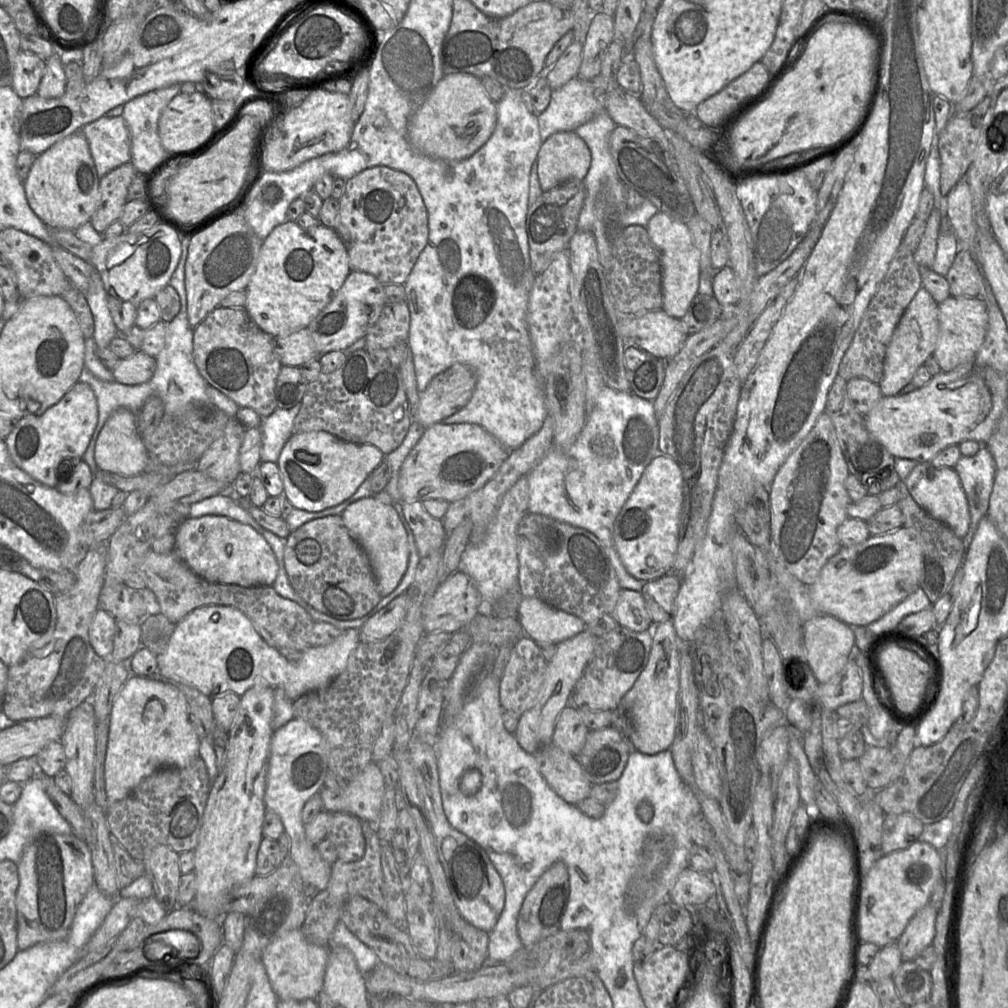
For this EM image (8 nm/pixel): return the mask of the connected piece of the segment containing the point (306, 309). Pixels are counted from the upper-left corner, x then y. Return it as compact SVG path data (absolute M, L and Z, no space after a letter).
M286 220L276 226L263 240L257 264L246 292L245 310L252 321L273 338L288 336L306 328L330 303L351 272L347 249L334 228L318 224L301 228L295 221Z

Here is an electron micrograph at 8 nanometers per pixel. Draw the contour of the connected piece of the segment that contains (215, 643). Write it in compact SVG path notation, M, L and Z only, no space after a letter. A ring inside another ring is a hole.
M205 605L198 607L187 614L182 620L175 624L174 631L169 639L168 645L165 651L157 656L157 674L161 679L164 679L173 684L183 683L194 687L210 699L220 696L225 693L233 692L241 697L248 689L254 685L267 685L273 689L282 688L285 695L292 701L299 698L304 693L321 690L326 688L338 675L340 675L347 667L349 656L356 649L360 643L360 636L358 629L347 629L342 631L342 633L331 643L323 646L310 646L302 652L301 659L296 663L289 662L277 649L269 646L265 640L260 636L260 634L255 629L251 620L243 614L240 610L224 605Z

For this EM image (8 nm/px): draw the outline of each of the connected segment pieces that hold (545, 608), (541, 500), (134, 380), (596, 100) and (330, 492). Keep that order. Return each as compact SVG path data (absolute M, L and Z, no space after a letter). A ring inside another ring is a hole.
M536 597L521 599L517 617L524 633L537 643L557 645L586 629L581 618Z
M605 386L597 397L594 409L587 415L576 441L566 449L553 446L536 467L524 476L529 484L528 512L541 514L593 533L604 545L621 589L641 591L644 582L626 570L615 549L613 525L643 471L659 452L659 419L655 414L653 402L632 392L622 392Z
M136 351L130 357L120 359L111 371L115 381L125 385L135 385L150 380L155 369L155 357Z
M575 77L552 90L547 109L537 114L541 144L556 132L575 132L603 109L602 97L595 96L592 81Z
M326 431L293 433L277 461L283 481L283 495L294 508L309 512L336 506L355 493L381 464L384 456L372 444L348 442Z

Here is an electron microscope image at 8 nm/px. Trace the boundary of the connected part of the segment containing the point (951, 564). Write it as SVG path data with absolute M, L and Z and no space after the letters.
M904 481L896 485L899 489L899 505L903 516L903 526L913 529L920 538L922 546L923 563L919 586L926 593L931 604L934 604L950 587L955 574L964 559L964 545L962 538L959 538L946 524L929 515L911 496Z

